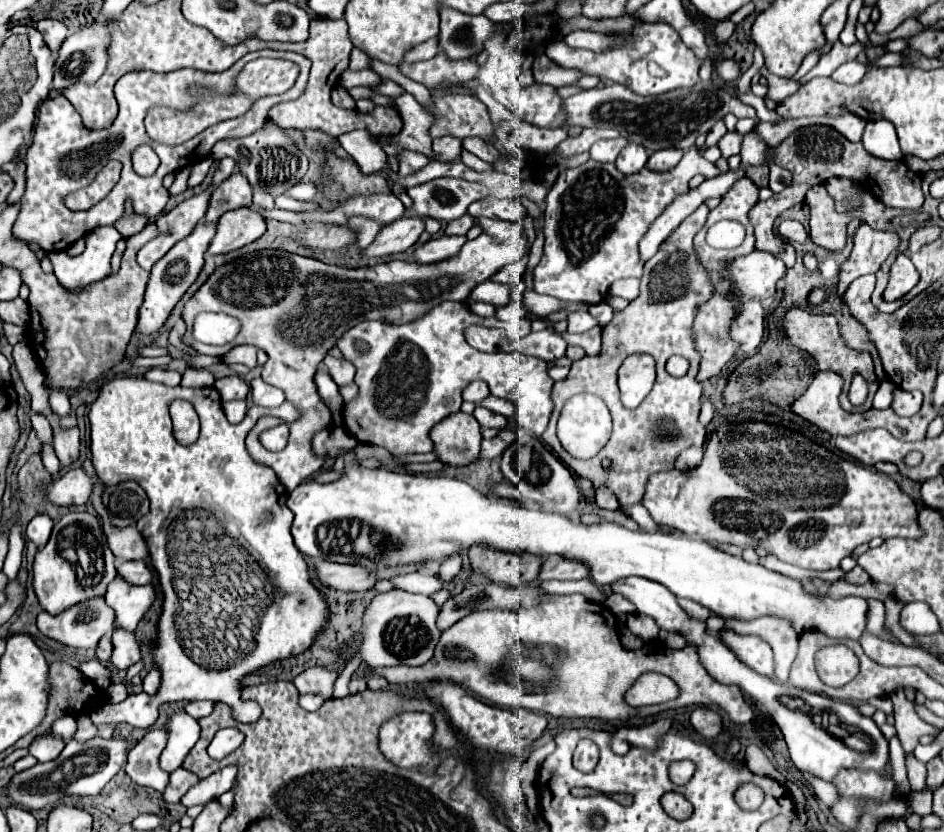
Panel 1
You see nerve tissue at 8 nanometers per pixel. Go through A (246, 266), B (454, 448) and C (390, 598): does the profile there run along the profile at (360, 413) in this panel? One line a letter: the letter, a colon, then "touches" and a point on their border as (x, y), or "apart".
A: touches (399, 323)
B: touches (437, 424)
C: apart

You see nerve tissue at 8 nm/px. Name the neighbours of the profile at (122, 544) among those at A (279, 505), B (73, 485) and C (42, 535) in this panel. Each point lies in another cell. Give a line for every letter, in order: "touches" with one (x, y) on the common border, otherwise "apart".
A: touches (145, 540)
B: touches (93, 489)
C: apart

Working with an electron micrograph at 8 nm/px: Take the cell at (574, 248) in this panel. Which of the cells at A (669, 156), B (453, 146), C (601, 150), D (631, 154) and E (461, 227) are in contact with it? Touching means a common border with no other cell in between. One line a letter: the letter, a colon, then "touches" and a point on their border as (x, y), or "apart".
A: touches (666, 169)
B: apart
C: touches (602, 161)
D: touches (626, 173)
E: apart

